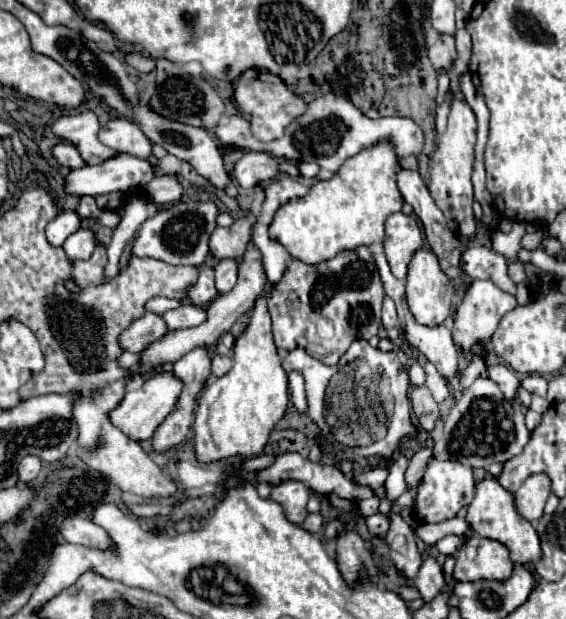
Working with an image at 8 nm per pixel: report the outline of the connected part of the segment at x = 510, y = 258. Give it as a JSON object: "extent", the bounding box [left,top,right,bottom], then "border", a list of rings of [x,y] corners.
{"extent":[491,221,525,263],"border":[[[515,221],[515,229],[511,233],[493,231],[491,235],[493,249],[501,253],[507,259],[507,263],[515,263],[517,261],[517,241],[521,241],[523,235],[525,235],[525,223],[521,221]]]}

